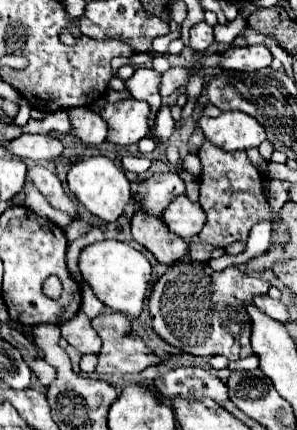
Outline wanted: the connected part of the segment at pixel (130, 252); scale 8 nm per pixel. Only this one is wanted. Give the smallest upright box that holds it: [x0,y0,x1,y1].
[80,239,152,317]

